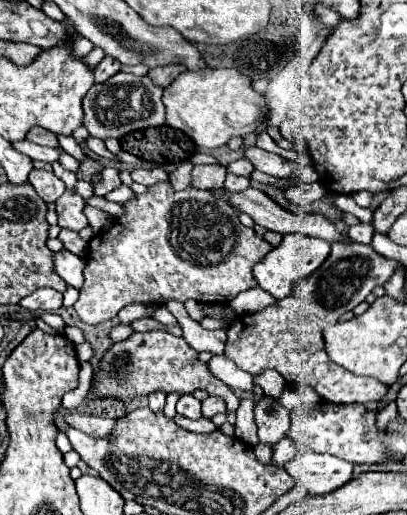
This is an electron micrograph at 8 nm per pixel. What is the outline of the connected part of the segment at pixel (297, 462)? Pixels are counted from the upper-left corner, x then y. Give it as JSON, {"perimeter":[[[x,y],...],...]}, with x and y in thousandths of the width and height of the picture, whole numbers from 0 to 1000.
{"perimeter":[[[735,874],[730,885],[695,905],[730,940],[749,944],[759,959],[799,959],[828,951],[862,932],[867,901],[818,882],[779,882],[769,874]]]}

